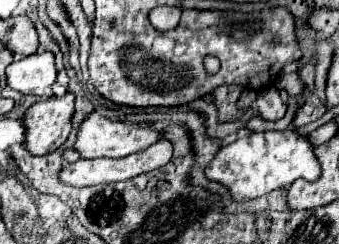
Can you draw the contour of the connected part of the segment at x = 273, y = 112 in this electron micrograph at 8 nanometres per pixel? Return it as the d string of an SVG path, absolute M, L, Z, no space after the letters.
M268 87L268 89L262 89L256 97L256 103L254 103L254 109L260 113L262 119L268 119L268 121L276 121L276 119L282 119L284 113L286 113L286 103L282 101L280 93L276 87Z

